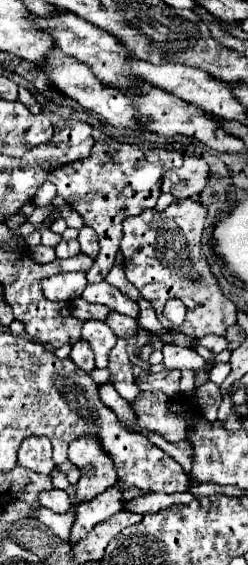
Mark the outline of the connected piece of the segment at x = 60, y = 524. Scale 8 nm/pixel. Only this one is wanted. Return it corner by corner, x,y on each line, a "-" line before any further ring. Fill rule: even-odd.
42,508
38,510
38,520
64,540
68,538
68,526
72,526
72,510
68,510
68,514
52,514
52,510

